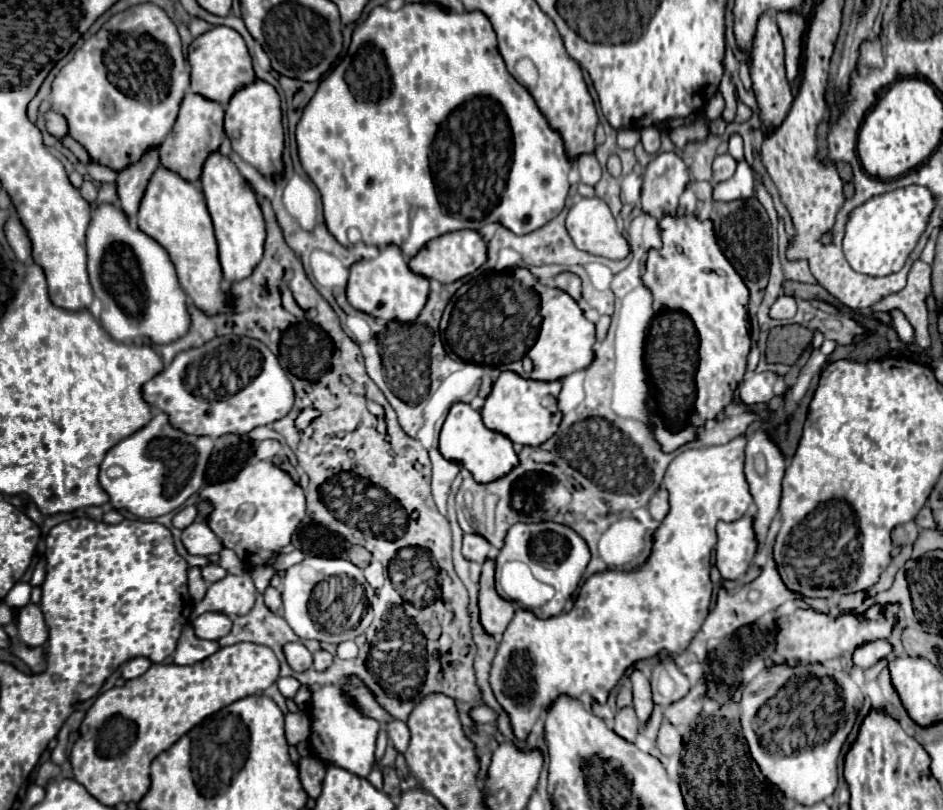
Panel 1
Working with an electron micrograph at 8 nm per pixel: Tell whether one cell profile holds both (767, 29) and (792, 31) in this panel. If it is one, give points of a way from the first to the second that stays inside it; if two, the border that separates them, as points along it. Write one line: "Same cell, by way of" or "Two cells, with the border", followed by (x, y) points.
Two cells, with the border (773, 13), (775, 21), (777, 22), (777, 25), (779, 26), (779, 29), (781, 30), (783, 36), (786, 51), (786, 74), (787, 79), (790, 82)

